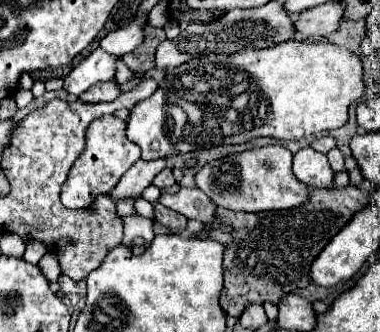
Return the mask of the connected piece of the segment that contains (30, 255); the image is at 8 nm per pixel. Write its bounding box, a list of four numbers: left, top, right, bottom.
[23,241,47,263]

